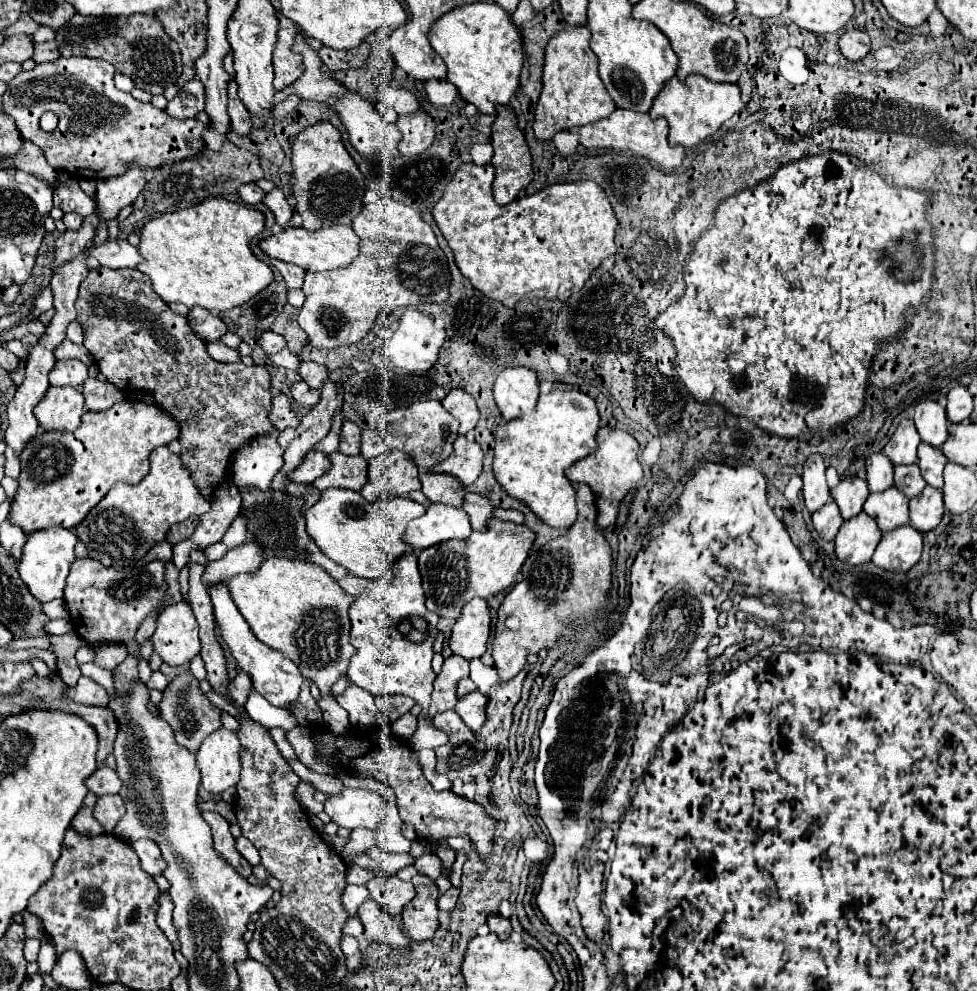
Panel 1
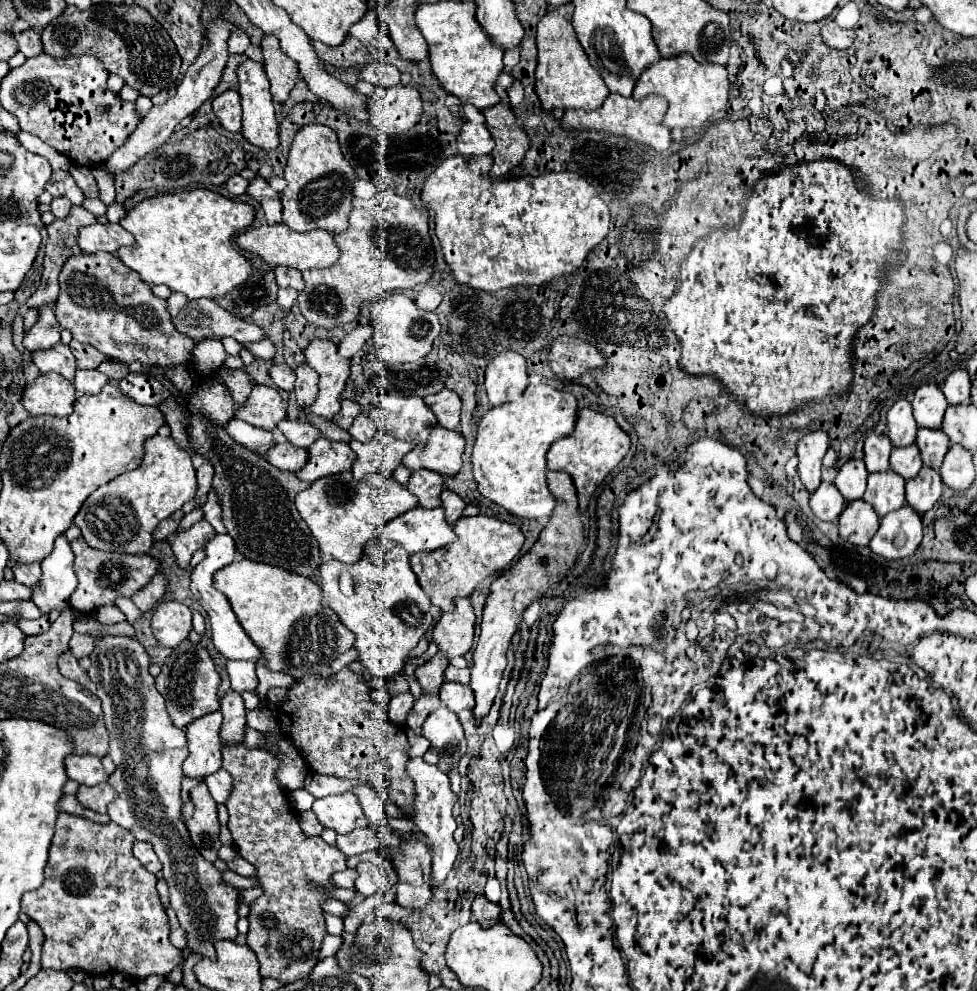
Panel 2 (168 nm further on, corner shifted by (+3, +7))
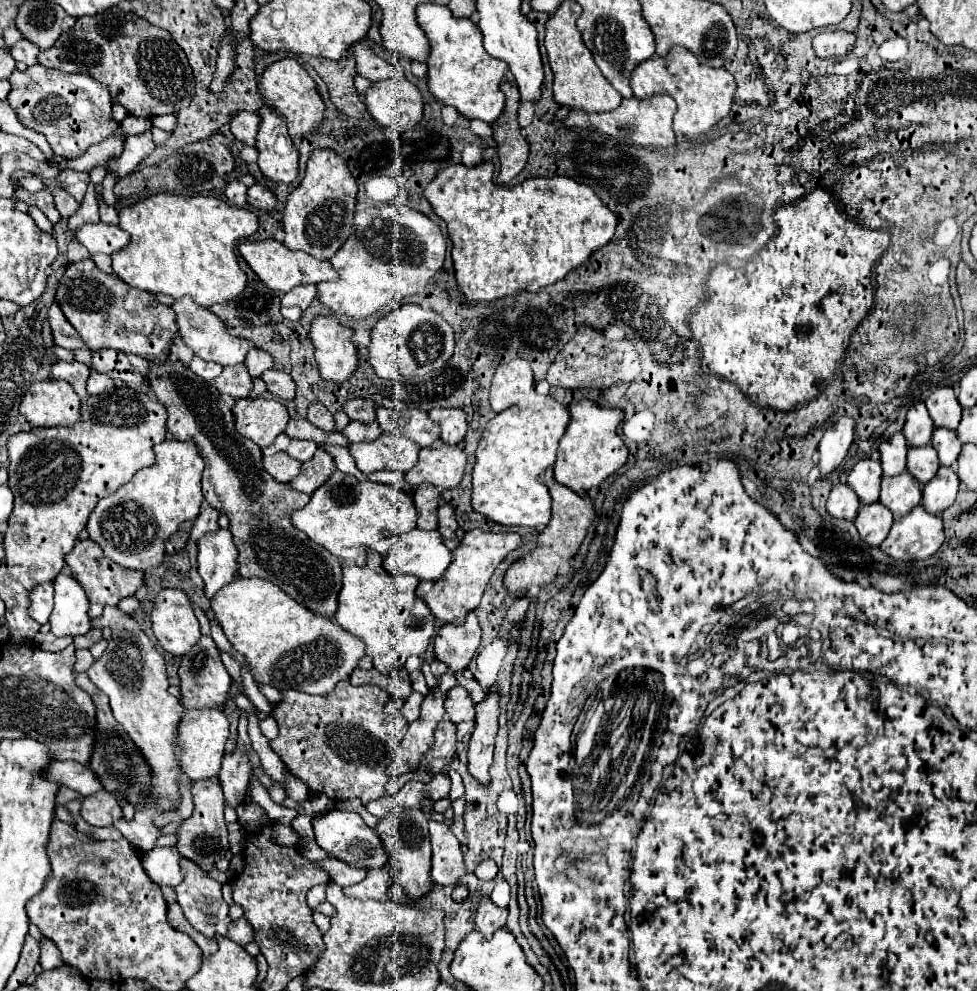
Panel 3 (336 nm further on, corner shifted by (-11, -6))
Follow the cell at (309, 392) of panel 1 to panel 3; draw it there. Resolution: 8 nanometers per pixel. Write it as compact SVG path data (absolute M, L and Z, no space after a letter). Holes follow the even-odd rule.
M269 369L267 373L263 373L263 381L267 383L267 389L277 395L283 401L293 401L295 399L295 383L291 381L291 375Z

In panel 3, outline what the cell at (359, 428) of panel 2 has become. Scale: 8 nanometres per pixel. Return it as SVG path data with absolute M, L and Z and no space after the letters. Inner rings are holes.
M351 421L351 423L343 429L343 433L349 437L351 443L361 443L361 441L371 443L371 441L379 439L381 429L379 429L379 423L377 423L377 421L373 421L371 425L365 425L365 423L359 423L359 421Z

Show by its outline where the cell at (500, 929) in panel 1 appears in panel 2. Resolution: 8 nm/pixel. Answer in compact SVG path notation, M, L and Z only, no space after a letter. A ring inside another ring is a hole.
M477 896L473 900L473 906L471 906L471 912L475 916L475 920L481 924L481 926L491 926L499 920L499 906L489 902L485 896Z

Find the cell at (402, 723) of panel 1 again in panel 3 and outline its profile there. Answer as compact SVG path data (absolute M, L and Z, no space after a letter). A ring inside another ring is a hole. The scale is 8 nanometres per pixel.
M413 693L405 705L403 705L403 717L407 723L413 723L417 717L419 717L419 707L421 707L421 701L423 701L423 695L421 693Z

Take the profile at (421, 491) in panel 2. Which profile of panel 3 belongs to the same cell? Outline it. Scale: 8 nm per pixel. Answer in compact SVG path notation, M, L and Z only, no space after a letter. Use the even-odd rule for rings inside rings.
M419 485L417 491L413 493L413 501L419 511L417 525L421 529L437 529L437 525L439 525L439 517L437 517L439 499L441 499L441 493L431 485Z

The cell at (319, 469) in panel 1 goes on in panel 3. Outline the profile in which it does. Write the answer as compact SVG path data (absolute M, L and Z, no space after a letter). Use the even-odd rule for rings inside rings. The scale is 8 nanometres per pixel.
M275 453L273 457L263 457L263 465L271 473L271 477L275 477L281 483L289 483L291 479L295 479L301 469L301 461L289 457L287 453Z

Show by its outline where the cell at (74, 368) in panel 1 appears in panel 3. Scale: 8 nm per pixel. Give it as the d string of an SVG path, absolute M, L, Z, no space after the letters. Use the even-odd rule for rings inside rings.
M57 361L53 367L51 367L51 373L55 379L59 381L67 381L75 393L79 397L85 397L85 385L87 385L87 379L89 379L89 367L85 363L79 363L79 361Z

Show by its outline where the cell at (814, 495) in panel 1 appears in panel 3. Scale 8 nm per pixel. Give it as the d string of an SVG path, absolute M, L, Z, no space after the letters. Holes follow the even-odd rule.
M841 417L837 423L825 429L823 439L819 441L819 471L821 479L827 479L847 457L849 445L853 441L855 421Z

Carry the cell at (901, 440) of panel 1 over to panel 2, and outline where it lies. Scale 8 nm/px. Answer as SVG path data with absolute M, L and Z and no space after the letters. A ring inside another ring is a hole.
M897 400L891 410L887 412L887 424L889 424L889 438L895 446L907 446L913 444L917 438L917 422L913 418L913 408L909 400Z

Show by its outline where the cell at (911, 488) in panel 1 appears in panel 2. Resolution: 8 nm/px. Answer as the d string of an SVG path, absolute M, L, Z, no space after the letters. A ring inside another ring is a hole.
M917 444L903 446L903 448L893 448L893 452L891 452L891 468L897 474L901 474L905 480L911 480L913 476L917 476L921 466L923 466L923 462L921 462L921 454L919 454Z

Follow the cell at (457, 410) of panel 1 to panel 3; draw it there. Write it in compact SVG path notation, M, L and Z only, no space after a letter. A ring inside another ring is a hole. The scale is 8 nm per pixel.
M431 409L429 417L441 427L441 439L447 445L459 445L467 433L467 415L463 409Z

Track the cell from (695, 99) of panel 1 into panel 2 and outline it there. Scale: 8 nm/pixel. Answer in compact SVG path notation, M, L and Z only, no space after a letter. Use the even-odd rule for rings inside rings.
M677 54L673 58L661 58L649 68L641 72L641 76L635 82L633 98L641 100L647 94L661 94L667 98L669 108L663 116L663 124L669 128L693 128L701 126L705 120L709 120L715 112L727 108L727 96L729 96L729 80L725 66L719 64L697 64L693 56L689 54Z

